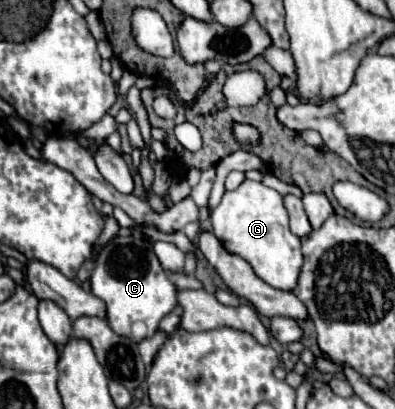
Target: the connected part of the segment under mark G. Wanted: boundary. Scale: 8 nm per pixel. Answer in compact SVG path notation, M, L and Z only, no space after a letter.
M244 180L236 190L224 192L222 202L210 210L210 220L214 236L228 252L244 258L260 280L278 290L294 288L302 266L300 238L290 232L284 198L276 190L264 186L262 182Z

